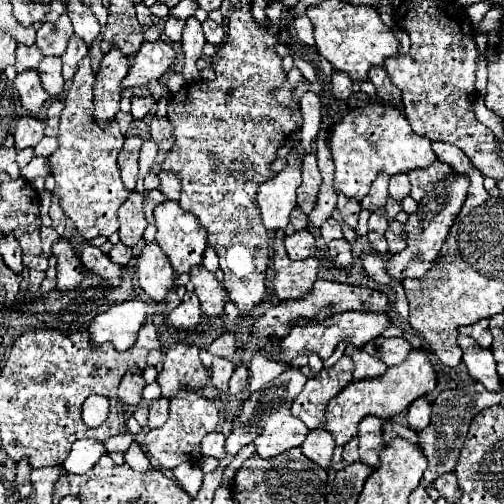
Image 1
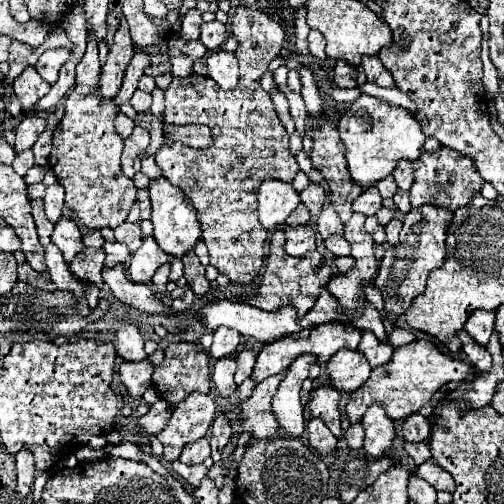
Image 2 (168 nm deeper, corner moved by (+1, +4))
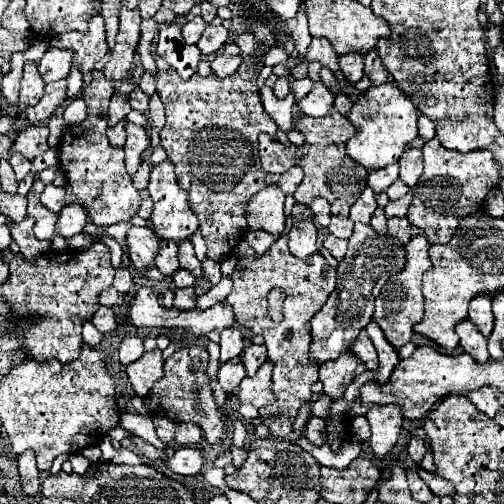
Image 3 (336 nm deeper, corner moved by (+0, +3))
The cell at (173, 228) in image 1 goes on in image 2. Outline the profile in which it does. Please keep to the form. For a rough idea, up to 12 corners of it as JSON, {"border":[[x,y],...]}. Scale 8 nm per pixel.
{"border":[[165,177],[149,185],[157,245],[183,257],[201,239],[191,201]]}

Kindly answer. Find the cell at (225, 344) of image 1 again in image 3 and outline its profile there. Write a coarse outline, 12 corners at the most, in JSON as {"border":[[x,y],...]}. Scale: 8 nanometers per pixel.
{"border":[[226,328],[220,336],[220,362],[244,352],[244,334]]}

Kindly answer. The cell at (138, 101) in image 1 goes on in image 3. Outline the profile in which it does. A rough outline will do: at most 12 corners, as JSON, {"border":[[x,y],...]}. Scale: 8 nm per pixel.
{"border":[[140,88],[128,96],[132,110],[146,112],[148,98]]}

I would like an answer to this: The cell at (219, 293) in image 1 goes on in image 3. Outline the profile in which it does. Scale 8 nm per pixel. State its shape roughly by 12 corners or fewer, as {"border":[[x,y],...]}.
{"border":[[182,242],[178,250],[180,268],[196,280],[204,278],[202,264],[192,242]]}

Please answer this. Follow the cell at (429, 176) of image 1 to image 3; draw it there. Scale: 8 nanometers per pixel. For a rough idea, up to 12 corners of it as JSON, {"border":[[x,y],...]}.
{"border":[[424,144],[424,174],[406,218],[430,244],[498,184],[486,150]]}

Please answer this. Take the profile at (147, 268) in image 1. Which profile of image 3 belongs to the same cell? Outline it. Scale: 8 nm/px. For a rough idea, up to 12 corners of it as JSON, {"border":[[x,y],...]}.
{"border":[[152,228],[126,234],[132,268],[142,276],[154,268],[160,238]]}

